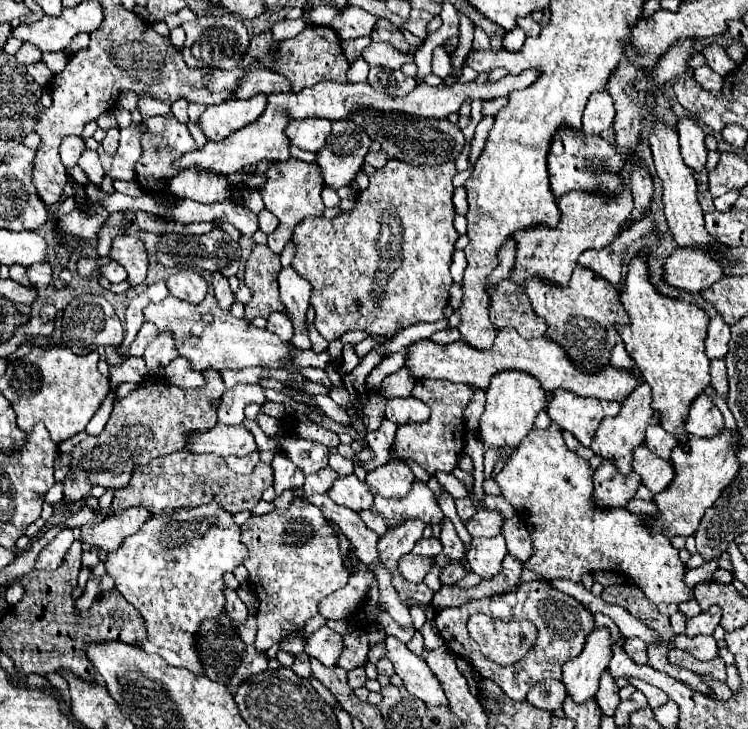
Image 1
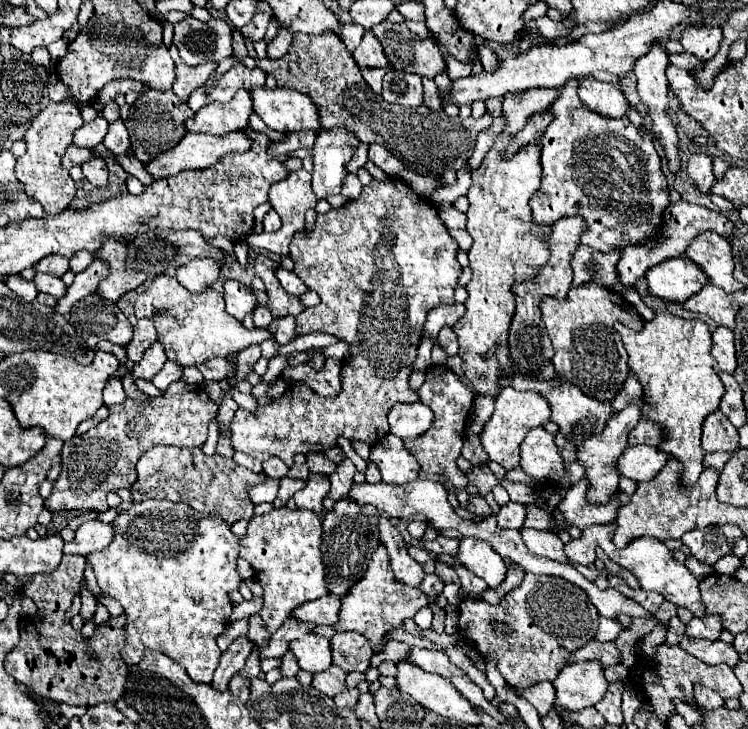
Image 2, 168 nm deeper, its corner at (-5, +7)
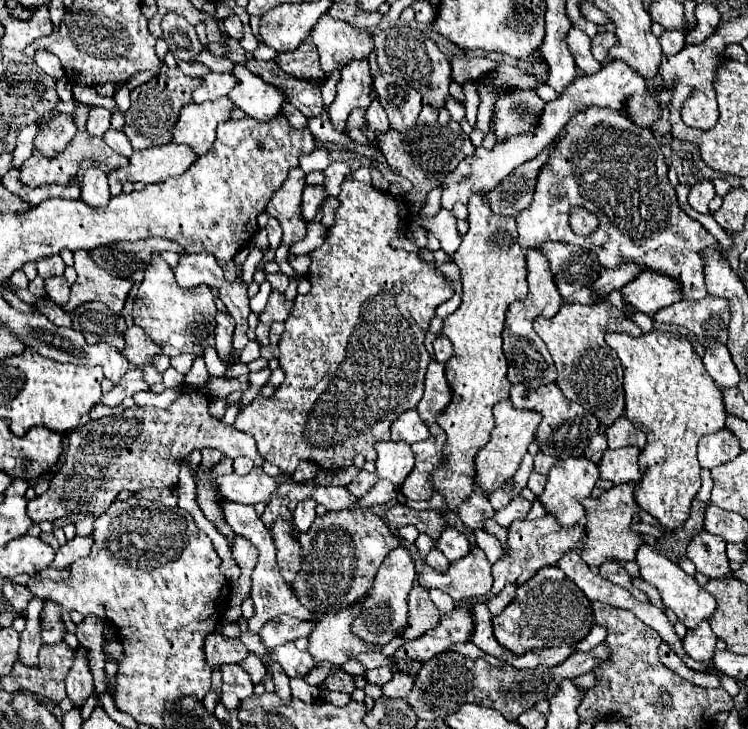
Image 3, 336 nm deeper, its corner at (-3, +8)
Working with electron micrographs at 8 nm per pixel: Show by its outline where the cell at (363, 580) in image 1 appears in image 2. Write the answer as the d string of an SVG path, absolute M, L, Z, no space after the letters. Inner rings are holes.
M323 596L317 600L311 600L299 608L295 608L295 612L291 612L291 618L299 620L299 622L311 622L313 626L321 626L321 624L335 624L337 616L339 616L339 596Z

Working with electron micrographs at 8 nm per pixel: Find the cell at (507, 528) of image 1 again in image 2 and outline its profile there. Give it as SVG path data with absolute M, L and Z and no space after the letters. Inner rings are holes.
M521 528L521 536L523 536L525 546L527 546L533 554L551 558L551 560L561 562L561 564L570 564L570 559L565 556L565 552L563 552L563 542L561 542L559 536L555 536L553 532Z

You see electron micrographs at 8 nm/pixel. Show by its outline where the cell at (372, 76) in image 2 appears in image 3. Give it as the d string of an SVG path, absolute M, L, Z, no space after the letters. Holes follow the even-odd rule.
M371 85L371 91L373 91L373 101L371 101L371 105L367 107L367 115L365 115L367 127L363 129L363 133L369 137L369 141L373 143L373 147L377 147L377 145L375 145L375 133L371 133L371 131L381 131L381 133L385 133L385 131L389 129L389 121L387 121L387 115L385 115L385 111L383 111L381 103L379 103L379 97L377 97L377 91L375 91L373 85Z

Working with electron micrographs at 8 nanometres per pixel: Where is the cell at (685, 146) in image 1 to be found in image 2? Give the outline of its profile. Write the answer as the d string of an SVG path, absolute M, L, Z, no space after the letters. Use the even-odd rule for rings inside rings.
M693 154L687 162L687 174L695 180L695 188L703 194L711 194L711 186L715 182L711 158L707 154Z

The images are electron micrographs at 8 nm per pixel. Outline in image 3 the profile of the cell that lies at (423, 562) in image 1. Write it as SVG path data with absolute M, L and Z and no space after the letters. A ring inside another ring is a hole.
M397 547L393 549L387 557L385 563L379 567L377 575L375 575L375 583L369 591L369 597L363 603L361 615L355 619L353 623L353 633L357 633L361 639L365 639L367 643L379 643L379 645L387 645L397 629L405 627L407 623L407 595L415 585L415 565L407 553L405 547Z

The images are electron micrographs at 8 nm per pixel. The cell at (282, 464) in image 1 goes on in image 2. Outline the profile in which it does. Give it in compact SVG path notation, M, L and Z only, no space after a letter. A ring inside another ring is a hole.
M281 478L281 488L279 488L279 494L277 494L277 500L273 500L273 506L275 508L283 508L287 504L289 498L293 498L293 494L303 488L305 482L301 480L295 480L295 478Z

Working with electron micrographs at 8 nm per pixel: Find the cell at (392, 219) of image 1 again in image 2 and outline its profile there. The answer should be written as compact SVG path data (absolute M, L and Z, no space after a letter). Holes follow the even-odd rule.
M389 178L385 182L373 180L363 188L357 200L349 200L341 210L319 214L315 230L309 236L299 232L299 236L291 242L289 254L295 262L293 272L303 280L303 284L307 284L309 290L319 294L321 304L305 308L295 318L295 336L323 332L349 344L349 356L341 366L341 392L335 398L321 398L307 384L297 382L291 384L281 398L261 404L255 412L239 408L231 422L231 442L235 450L261 462L277 456L291 468L295 454L329 450L337 446L339 438L365 442L369 446L383 440L389 434L387 414L391 406L397 402L411 404L419 400L419 394L409 386L409 376L413 374L429 310L455 302L453 292L461 276L461 264L455 258L457 250L459 246L447 234L447 228L437 216L437 208L397 178Z

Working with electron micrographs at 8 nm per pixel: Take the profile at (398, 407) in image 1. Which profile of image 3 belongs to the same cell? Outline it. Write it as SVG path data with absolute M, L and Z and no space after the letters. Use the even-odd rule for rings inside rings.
M417 409L403 411L391 425L391 439L393 441L405 441L405 443L417 443L425 441L429 437L427 425L417 415Z

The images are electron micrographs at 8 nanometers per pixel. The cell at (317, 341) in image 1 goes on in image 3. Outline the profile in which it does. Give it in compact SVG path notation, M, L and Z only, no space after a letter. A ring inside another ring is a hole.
M271 291L267 307L259 315L259 321L265 323L265 325L271 325L273 321L285 321L289 317L291 309L293 309L293 301L285 299L285 295L279 293L279 291Z

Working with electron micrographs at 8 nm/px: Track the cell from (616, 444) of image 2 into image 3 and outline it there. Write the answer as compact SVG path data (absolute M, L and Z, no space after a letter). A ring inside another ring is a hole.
M577 455L577 457L569 457L565 461L559 461L553 471L547 477L547 485L543 495L539 497L541 503L547 507L549 513L553 513L561 525L573 525L579 523L581 519L585 519L585 507L581 507L581 499L591 497L591 491L595 487L599 479L599 465L595 461L591 461L585 455Z

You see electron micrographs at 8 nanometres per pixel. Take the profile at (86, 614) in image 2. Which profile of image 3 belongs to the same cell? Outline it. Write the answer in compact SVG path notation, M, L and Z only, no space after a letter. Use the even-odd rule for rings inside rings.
M87 615L83 623L77 625L77 639L83 647L91 651L91 669L93 669L93 679L95 679L95 691L97 695L105 691L105 655L103 655L103 627L105 621L97 619L93 615Z

